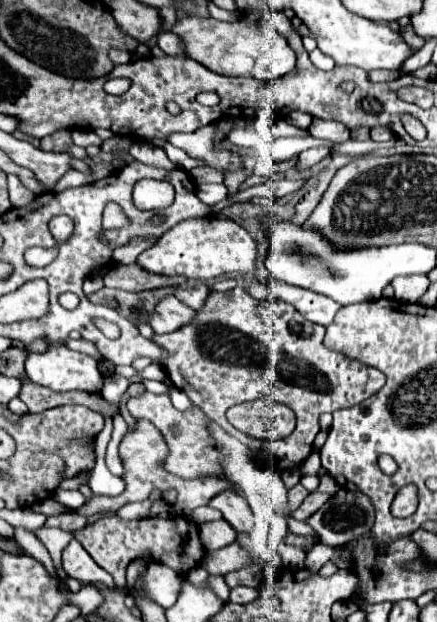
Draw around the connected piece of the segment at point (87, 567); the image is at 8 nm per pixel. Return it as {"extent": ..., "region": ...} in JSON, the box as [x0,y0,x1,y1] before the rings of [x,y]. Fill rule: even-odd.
{"extent":[62,540,116,590],"region":[[[72,540],[64,548],[64,552],[62,552],[62,566],[64,566],[64,570],[66,570],[68,576],[76,578],[82,584],[96,584],[96,582],[100,582],[100,584],[104,584],[110,590],[116,588],[112,576],[106,570],[102,570],[88,556],[88,552],[82,548],[82,544],[78,540]]]}

